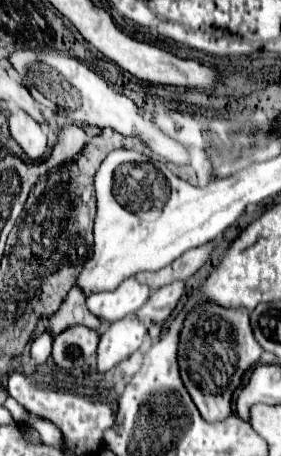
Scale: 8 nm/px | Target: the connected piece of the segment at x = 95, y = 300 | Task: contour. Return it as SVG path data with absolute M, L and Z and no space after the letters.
M126 279L120 283L114 291L102 291L94 293L86 299L88 309L102 321L102 323L114 323L122 319L124 315L134 313L146 299L150 297L150 289L136 279Z

